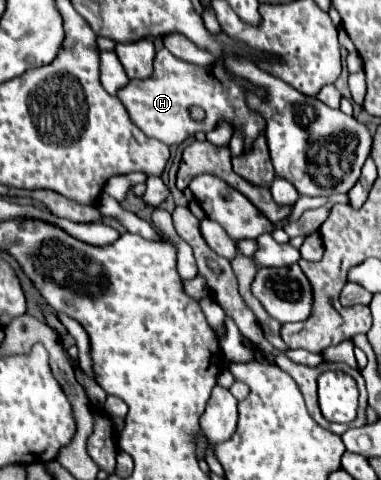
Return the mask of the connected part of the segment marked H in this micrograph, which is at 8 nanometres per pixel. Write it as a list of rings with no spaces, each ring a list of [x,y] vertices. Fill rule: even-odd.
[[[159,50],[155,56],[155,72],[145,80],[131,80],[125,88],[119,90],[119,98],[125,110],[131,116],[131,122],[149,138],[161,140],[167,146],[181,144],[187,138],[193,138],[197,132],[211,132],[219,122],[227,122],[233,130],[243,134],[243,152],[251,150],[251,142],[261,136],[267,126],[267,120],[259,116],[257,110],[251,110],[245,94],[255,94],[261,100],[267,100],[263,88],[253,88],[245,78],[233,76],[223,64],[195,66],[183,60],[177,60],[169,50]],[[189,106],[201,106],[205,110],[203,122],[191,122]]]

